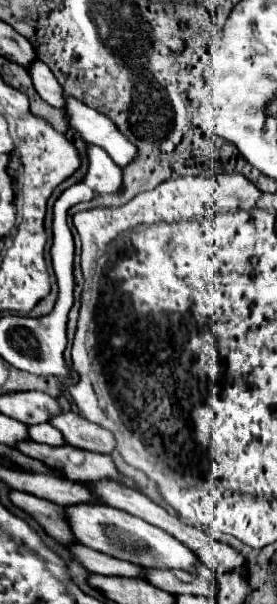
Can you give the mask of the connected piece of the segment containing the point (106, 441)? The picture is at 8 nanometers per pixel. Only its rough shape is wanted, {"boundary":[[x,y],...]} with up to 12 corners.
{"boundary":[[73,412],[51,418],[69,446],[111,454],[113,434]]}

